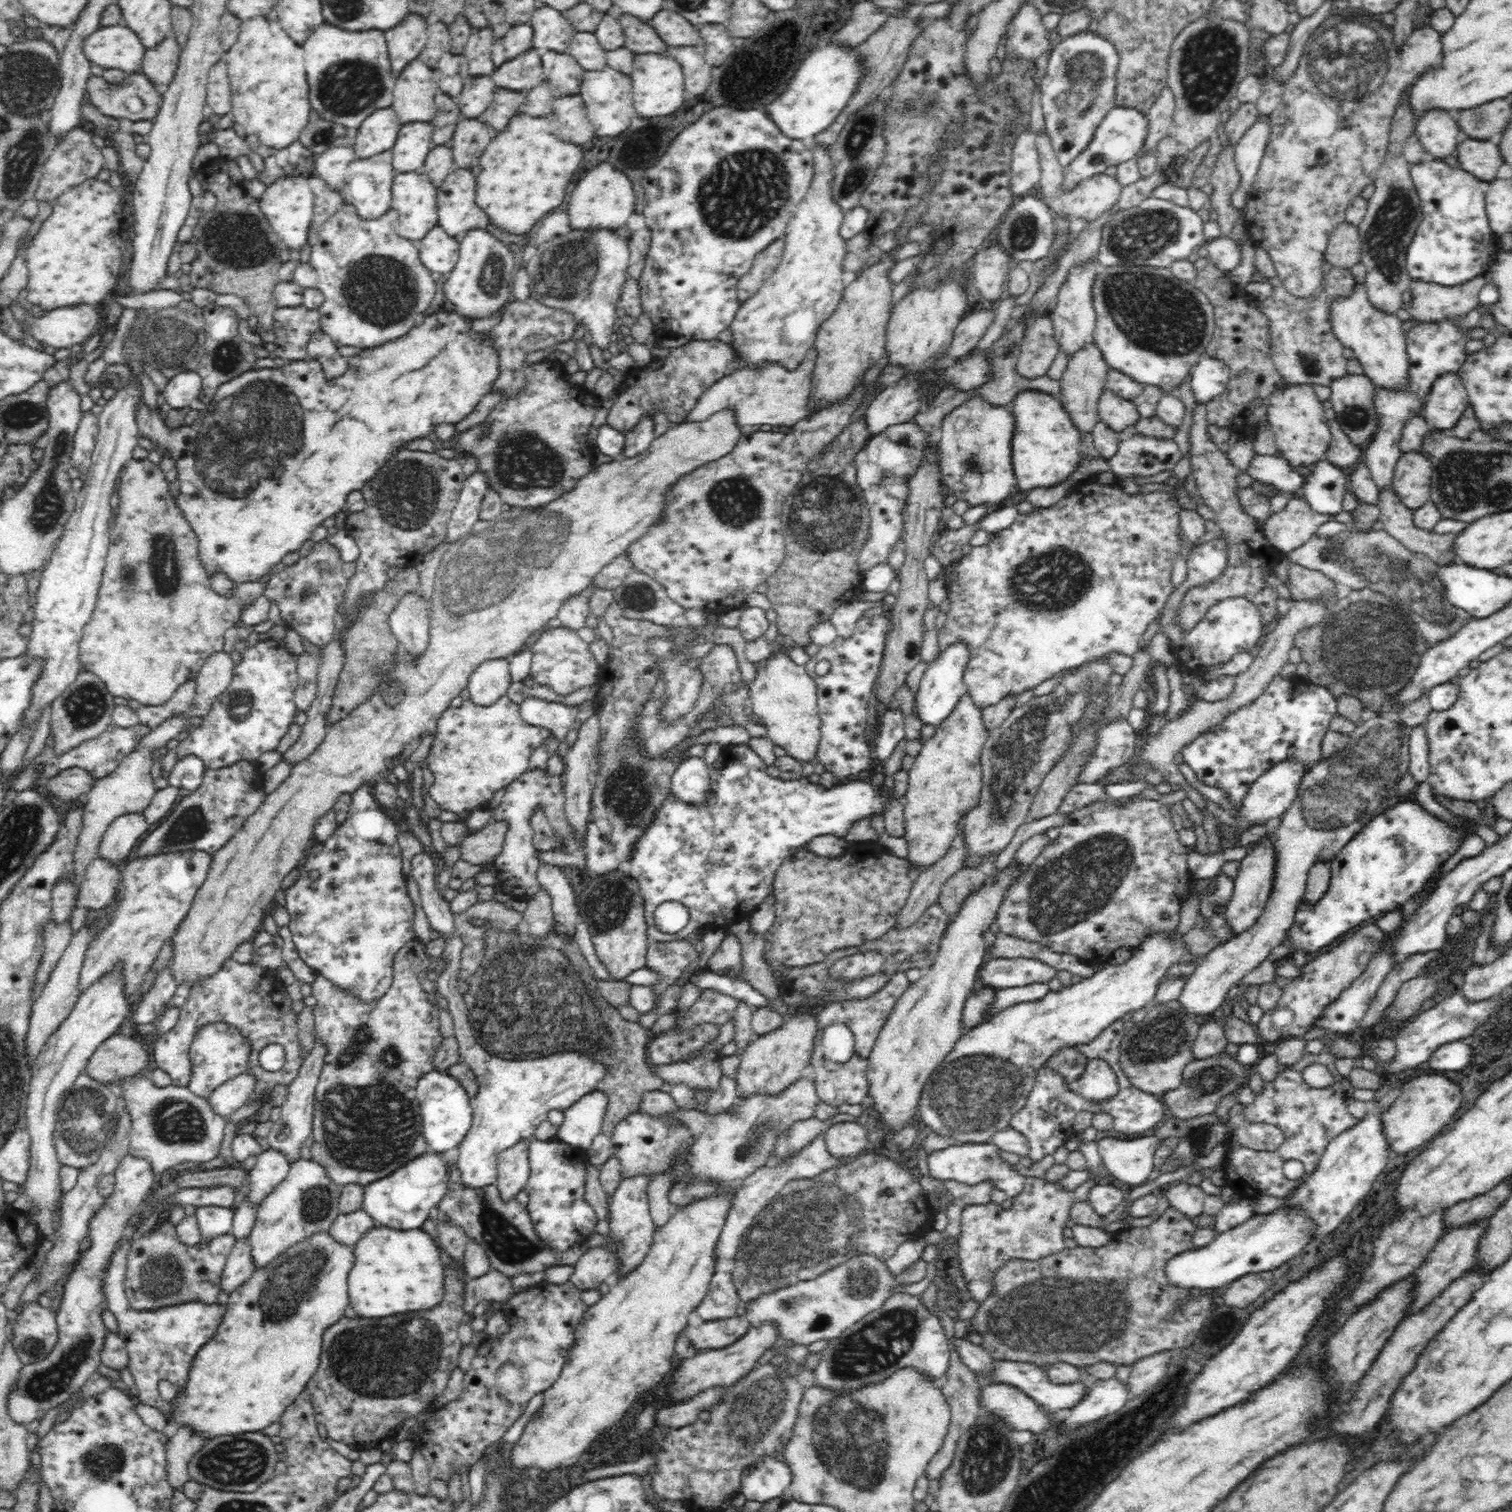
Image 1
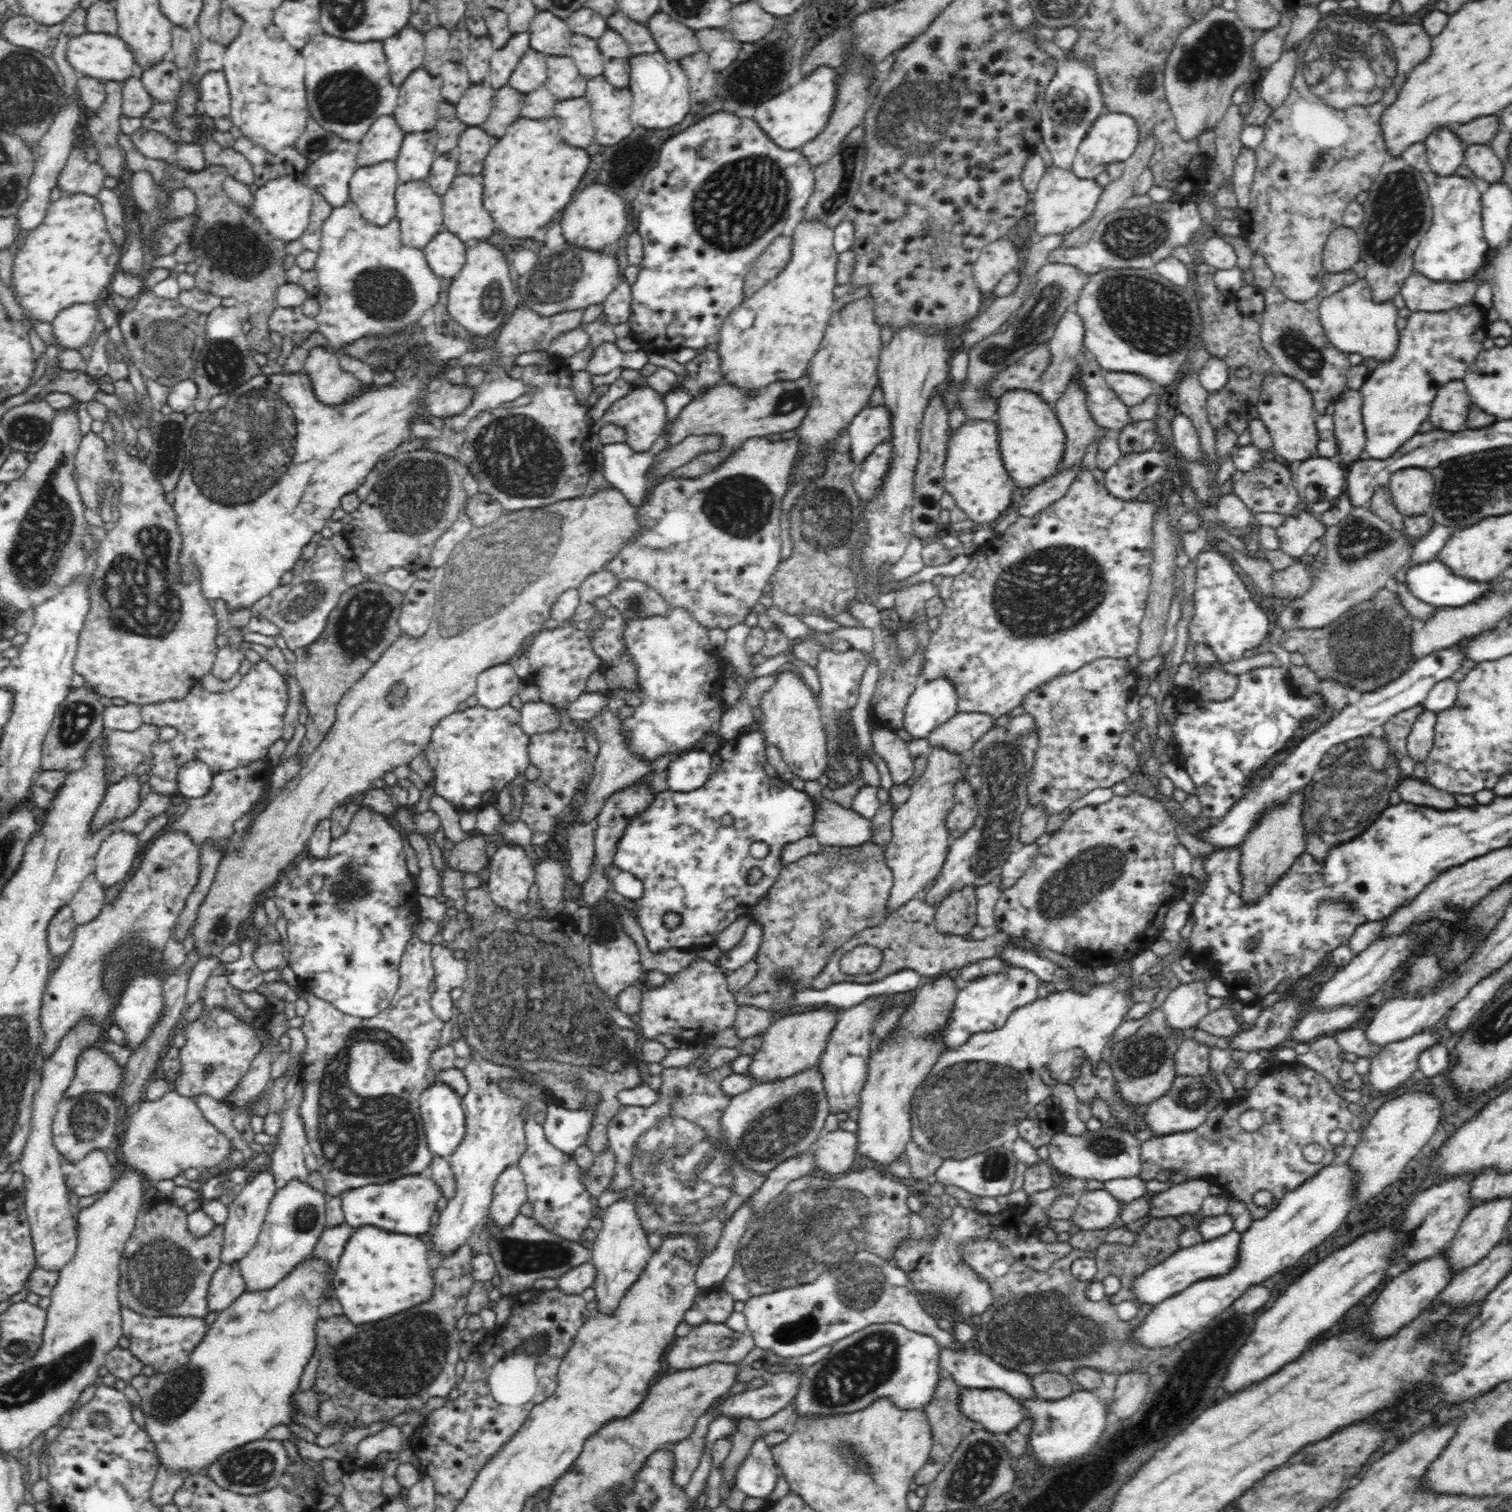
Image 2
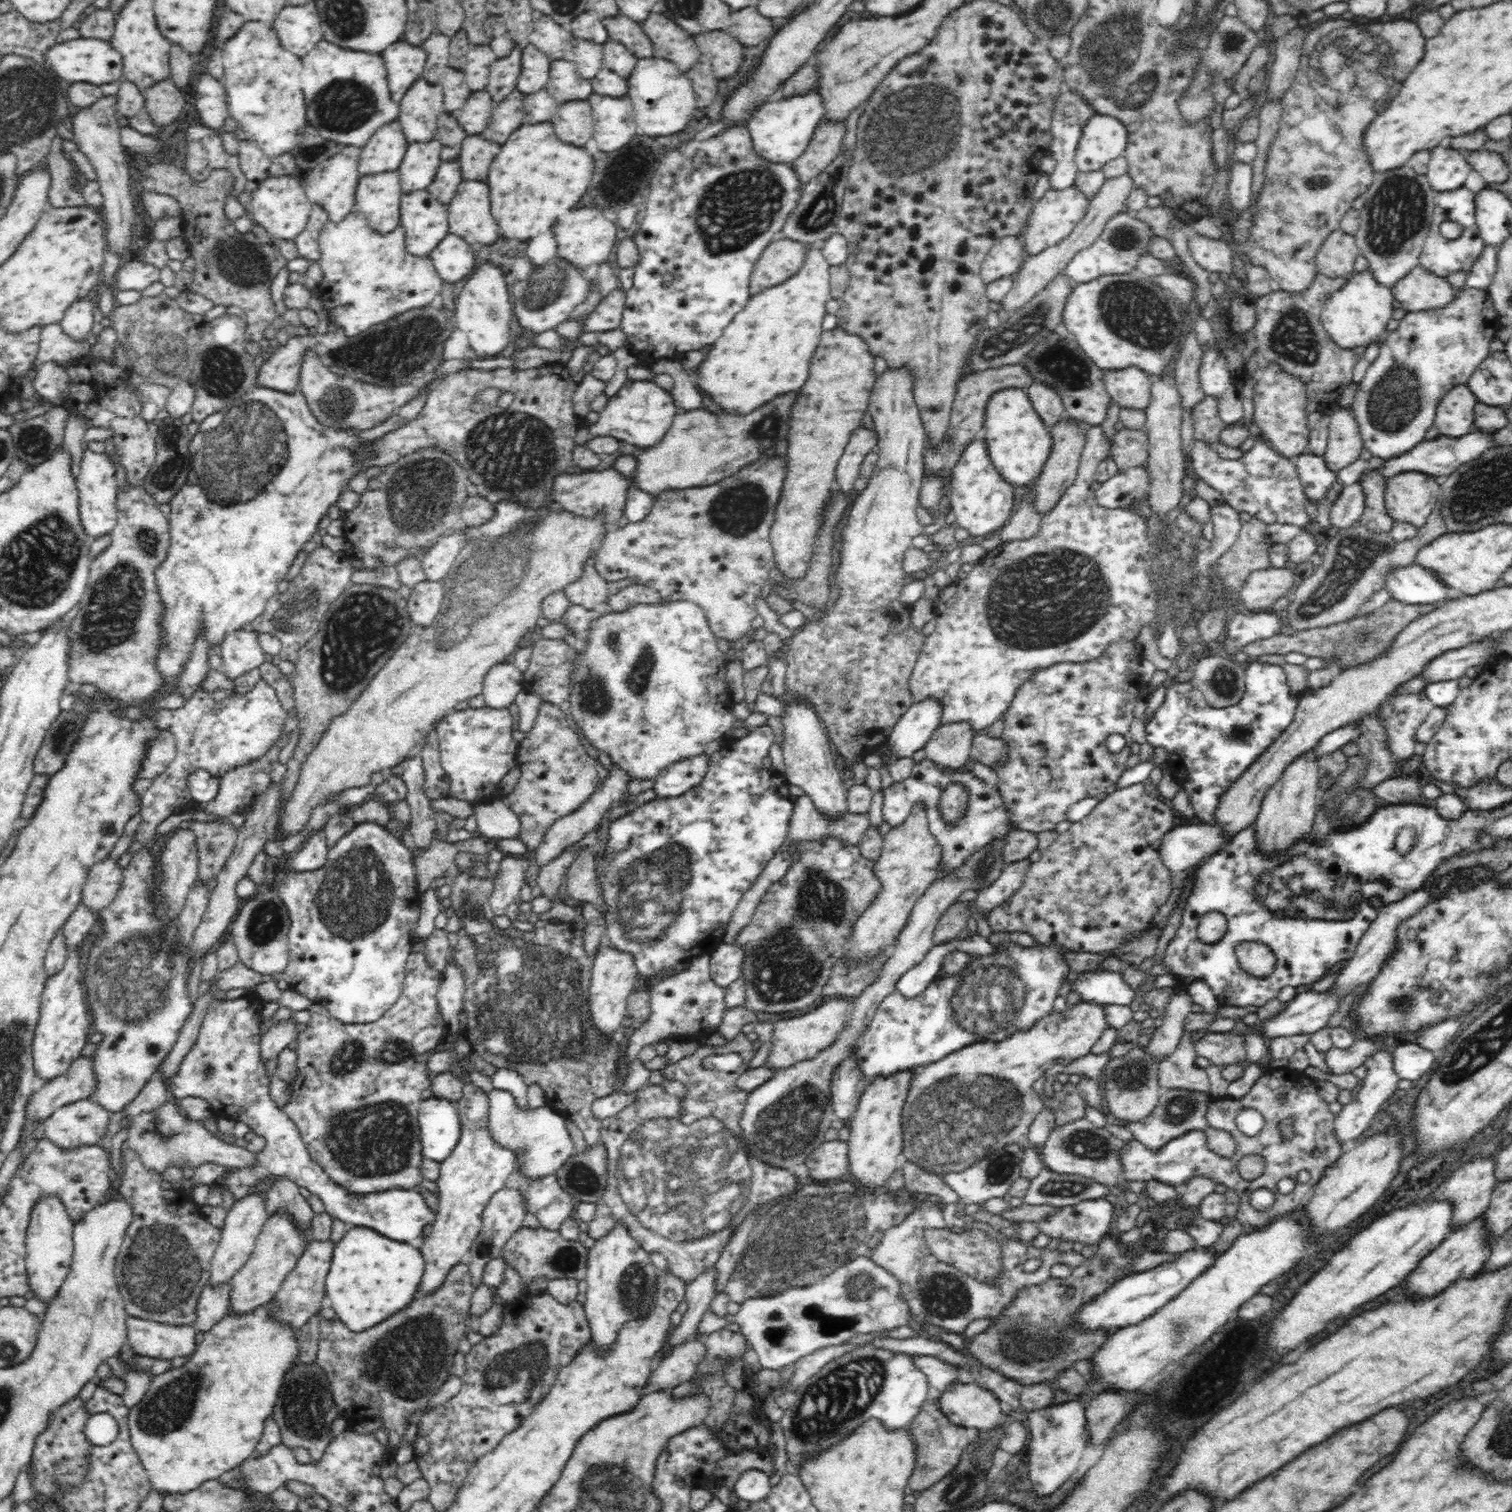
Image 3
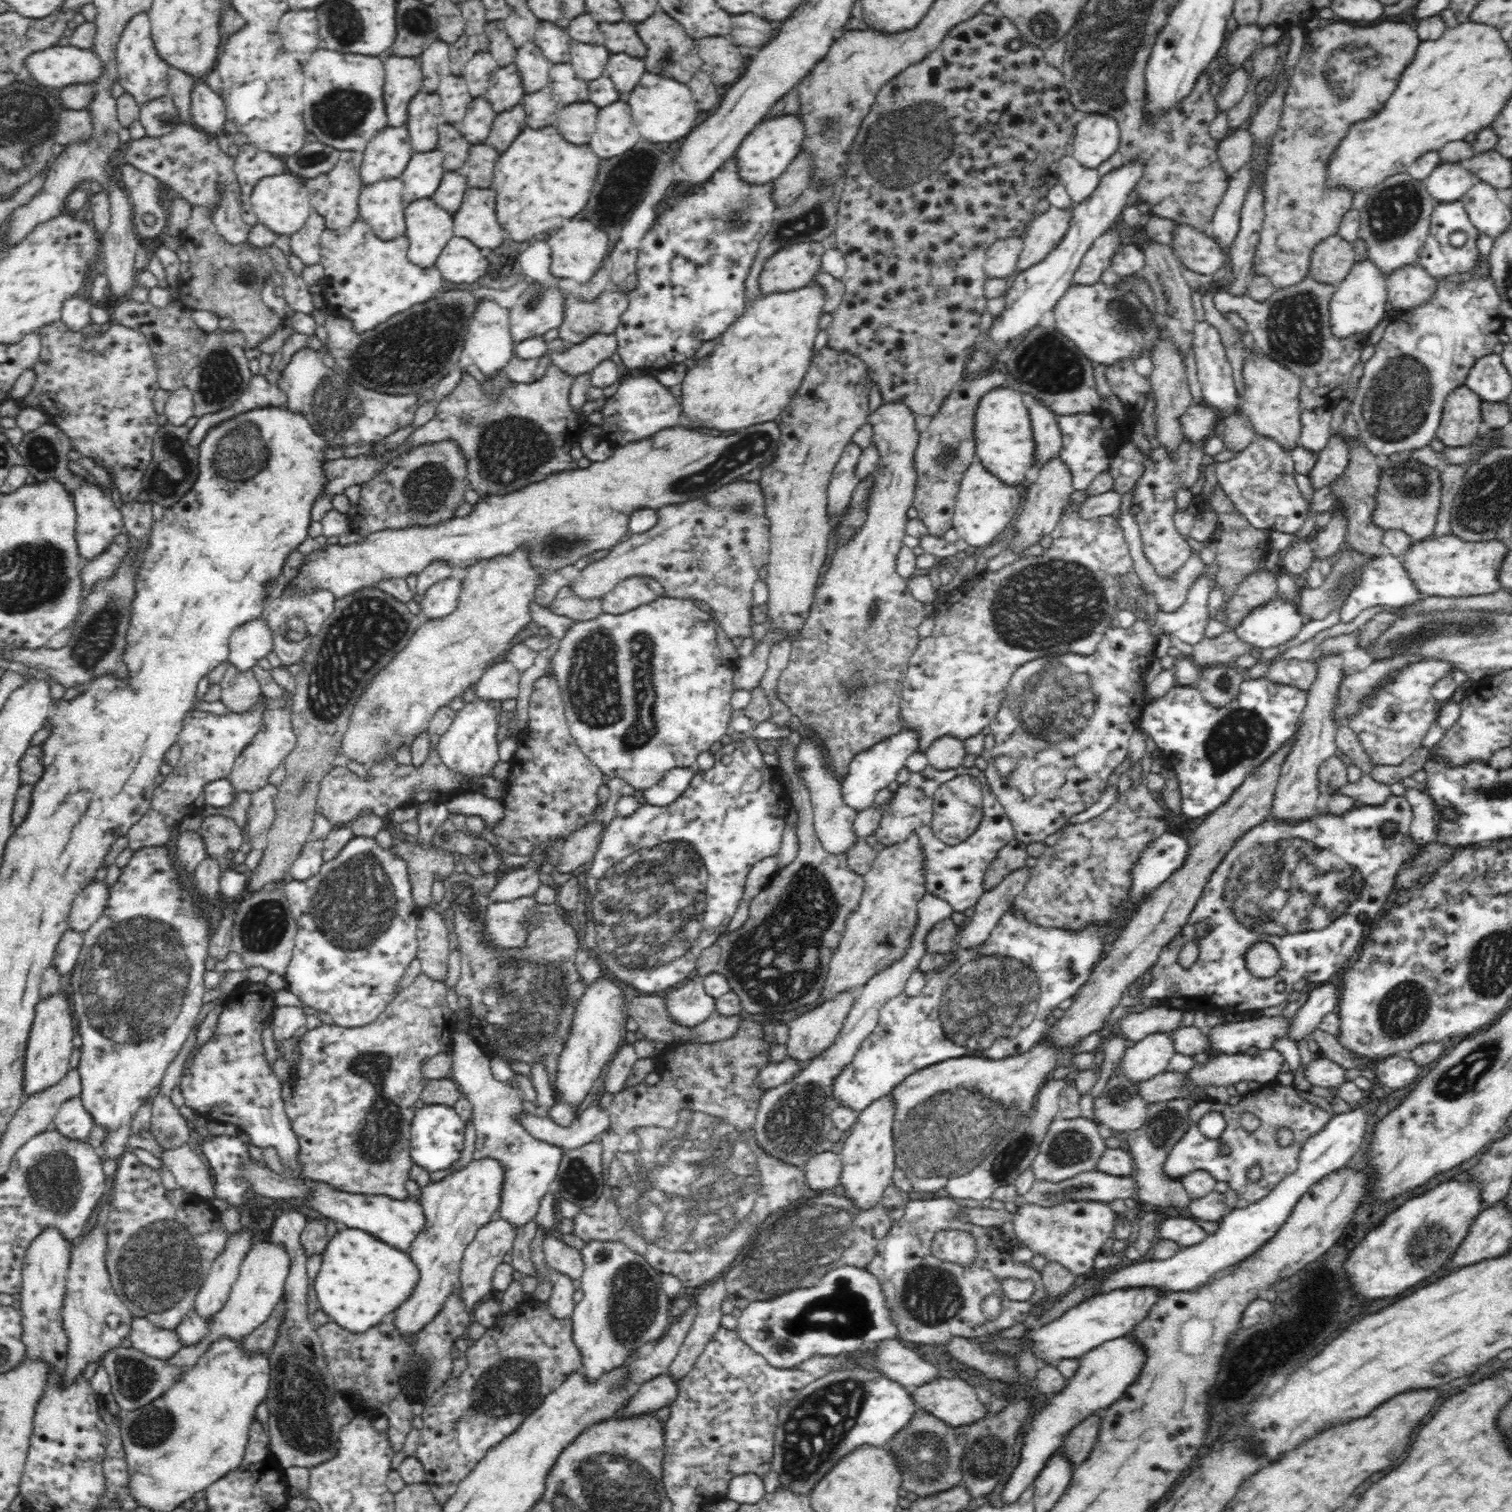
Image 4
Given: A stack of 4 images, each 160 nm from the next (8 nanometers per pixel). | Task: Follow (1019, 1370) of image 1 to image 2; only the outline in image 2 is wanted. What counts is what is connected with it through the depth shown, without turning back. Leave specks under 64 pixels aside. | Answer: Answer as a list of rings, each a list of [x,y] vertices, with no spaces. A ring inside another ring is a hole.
[[[972,1346],[962,1348],[960,1351],[942,1349],[939,1353],[939,1372],[941,1372],[941,1379],[953,1378],[955,1384],[962,1388],[997,1389],[1012,1395],[1014,1399],[1037,1399],[1031,1377],[1022,1372],[1002,1368],[992,1360],[991,1356]]]

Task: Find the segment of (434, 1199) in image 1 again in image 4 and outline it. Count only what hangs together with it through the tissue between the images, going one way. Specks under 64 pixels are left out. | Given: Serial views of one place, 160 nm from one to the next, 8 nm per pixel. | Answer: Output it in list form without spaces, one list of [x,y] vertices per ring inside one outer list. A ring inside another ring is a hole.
[[[244,981],[225,998],[224,1010],[220,1012],[218,1026],[206,1044],[204,1044],[189,1068],[183,1072],[181,1090],[184,1105],[191,1108],[196,1114],[208,1121],[216,1123],[233,1124],[250,1135],[255,1146],[266,1148],[273,1146],[278,1152],[282,1165],[287,1169],[288,1175],[296,1178],[298,1172],[298,1137],[294,1134],[290,1121],[286,1117],[285,1101],[280,1097],[282,1082],[272,1071],[272,1064],[266,1059],[266,1050],[262,1045],[262,1031],[265,1029],[275,1012],[275,992],[264,981]],[[300,1180],[306,1181],[309,1186],[313,1186],[311,1193],[310,1205],[320,1214],[326,1218],[333,1220],[340,1227],[354,1228],[368,1231],[380,1241],[388,1243],[390,1246],[408,1250],[412,1241],[421,1233],[424,1228],[426,1217],[422,1213],[422,1206],[415,1200],[415,1198],[408,1199],[393,1199],[386,1195],[363,1195],[363,1194],[350,1194],[346,1191],[339,1191],[337,1188],[329,1186],[328,1183],[320,1181]]]

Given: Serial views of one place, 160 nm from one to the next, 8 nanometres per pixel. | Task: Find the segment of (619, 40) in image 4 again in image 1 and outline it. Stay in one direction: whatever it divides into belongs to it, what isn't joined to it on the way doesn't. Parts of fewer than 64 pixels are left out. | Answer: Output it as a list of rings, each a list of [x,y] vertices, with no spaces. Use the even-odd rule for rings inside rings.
[[[624,13],[620,14],[617,19],[622,25],[625,36],[624,47],[635,56],[643,53],[660,54],[667,50],[666,43],[648,22]]]

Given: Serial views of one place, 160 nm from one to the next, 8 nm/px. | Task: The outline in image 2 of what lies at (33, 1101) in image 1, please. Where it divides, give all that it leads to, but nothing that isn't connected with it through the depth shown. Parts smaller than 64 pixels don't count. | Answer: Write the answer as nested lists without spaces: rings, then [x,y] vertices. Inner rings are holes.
[[[83,1019],[58,1042],[57,1049],[45,1060],[42,1084],[36,1088],[32,1104],[32,1136],[27,1137],[28,1144],[25,1144],[24,1154],[20,1155],[17,1166],[17,1170],[24,1172],[24,1209],[27,1213],[26,1220],[30,1222],[34,1263],[36,1268],[48,1271],[60,1272],[74,1258],[77,1250],[77,1221],[70,1213],[71,1188],[64,1184],[60,1170],[60,1160],[64,1159],[52,1141],[51,1126],[58,1103],[69,1088],[70,1080],[74,1078],[77,1059],[100,1038],[100,1034],[104,1034],[104,1026]]]

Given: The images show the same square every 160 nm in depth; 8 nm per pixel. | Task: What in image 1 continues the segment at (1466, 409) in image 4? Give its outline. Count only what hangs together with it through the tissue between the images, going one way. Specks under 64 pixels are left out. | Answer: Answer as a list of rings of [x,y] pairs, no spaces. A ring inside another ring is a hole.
[[[1446,373],[1431,388],[1423,406],[1423,418],[1430,430],[1453,430],[1470,404],[1462,379],[1458,374]]]

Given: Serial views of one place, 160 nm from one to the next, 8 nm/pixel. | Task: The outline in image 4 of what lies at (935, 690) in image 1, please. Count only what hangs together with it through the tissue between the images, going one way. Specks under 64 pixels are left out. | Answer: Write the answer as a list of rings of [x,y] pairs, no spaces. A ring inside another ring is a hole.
[[[903,729],[898,734],[856,754],[842,779],[842,801],[855,811],[872,807],[875,804],[875,794],[887,788],[888,784],[895,780],[899,770],[905,767],[906,759],[916,752],[916,746],[918,746],[918,735],[914,731]]]

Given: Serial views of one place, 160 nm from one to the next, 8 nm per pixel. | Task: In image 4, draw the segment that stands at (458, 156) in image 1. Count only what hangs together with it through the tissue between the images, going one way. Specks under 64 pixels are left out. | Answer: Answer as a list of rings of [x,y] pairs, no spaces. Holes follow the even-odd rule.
[[[484,143],[469,145],[467,161],[464,164],[464,175],[467,178],[468,187],[490,188],[490,178],[494,170],[494,162],[498,160],[498,152],[494,147]]]

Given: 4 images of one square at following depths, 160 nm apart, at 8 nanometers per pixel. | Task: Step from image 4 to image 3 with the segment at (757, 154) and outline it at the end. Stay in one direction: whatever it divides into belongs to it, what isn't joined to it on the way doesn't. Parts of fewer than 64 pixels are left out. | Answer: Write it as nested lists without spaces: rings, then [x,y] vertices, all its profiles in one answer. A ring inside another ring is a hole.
[[[815,89],[777,102],[764,103],[750,118],[746,126],[750,131],[754,150],[766,161],[792,164],[807,148],[816,127],[824,116],[822,97]]]

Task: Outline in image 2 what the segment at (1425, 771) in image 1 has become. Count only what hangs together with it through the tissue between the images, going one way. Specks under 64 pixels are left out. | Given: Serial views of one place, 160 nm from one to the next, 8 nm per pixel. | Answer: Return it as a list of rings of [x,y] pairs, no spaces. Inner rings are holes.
[[[1425,710],[1412,724],[1407,740],[1407,754],[1412,756],[1415,762],[1425,762],[1428,752],[1432,750],[1435,737],[1435,722],[1437,713],[1432,710]]]

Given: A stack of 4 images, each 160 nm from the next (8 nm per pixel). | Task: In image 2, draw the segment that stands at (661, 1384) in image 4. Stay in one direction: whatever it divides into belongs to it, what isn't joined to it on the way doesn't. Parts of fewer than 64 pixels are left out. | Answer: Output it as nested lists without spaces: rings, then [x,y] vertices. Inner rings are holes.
[[[704,1323],[692,1327],[686,1336],[677,1337],[674,1346],[670,1347],[670,1353],[666,1356],[666,1362],[672,1372],[694,1370],[696,1367],[708,1366],[710,1363],[732,1364],[732,1362],[742,1362],[754,1348],[754,1339],[749,1333],[734,1332],[724,1323]]]

